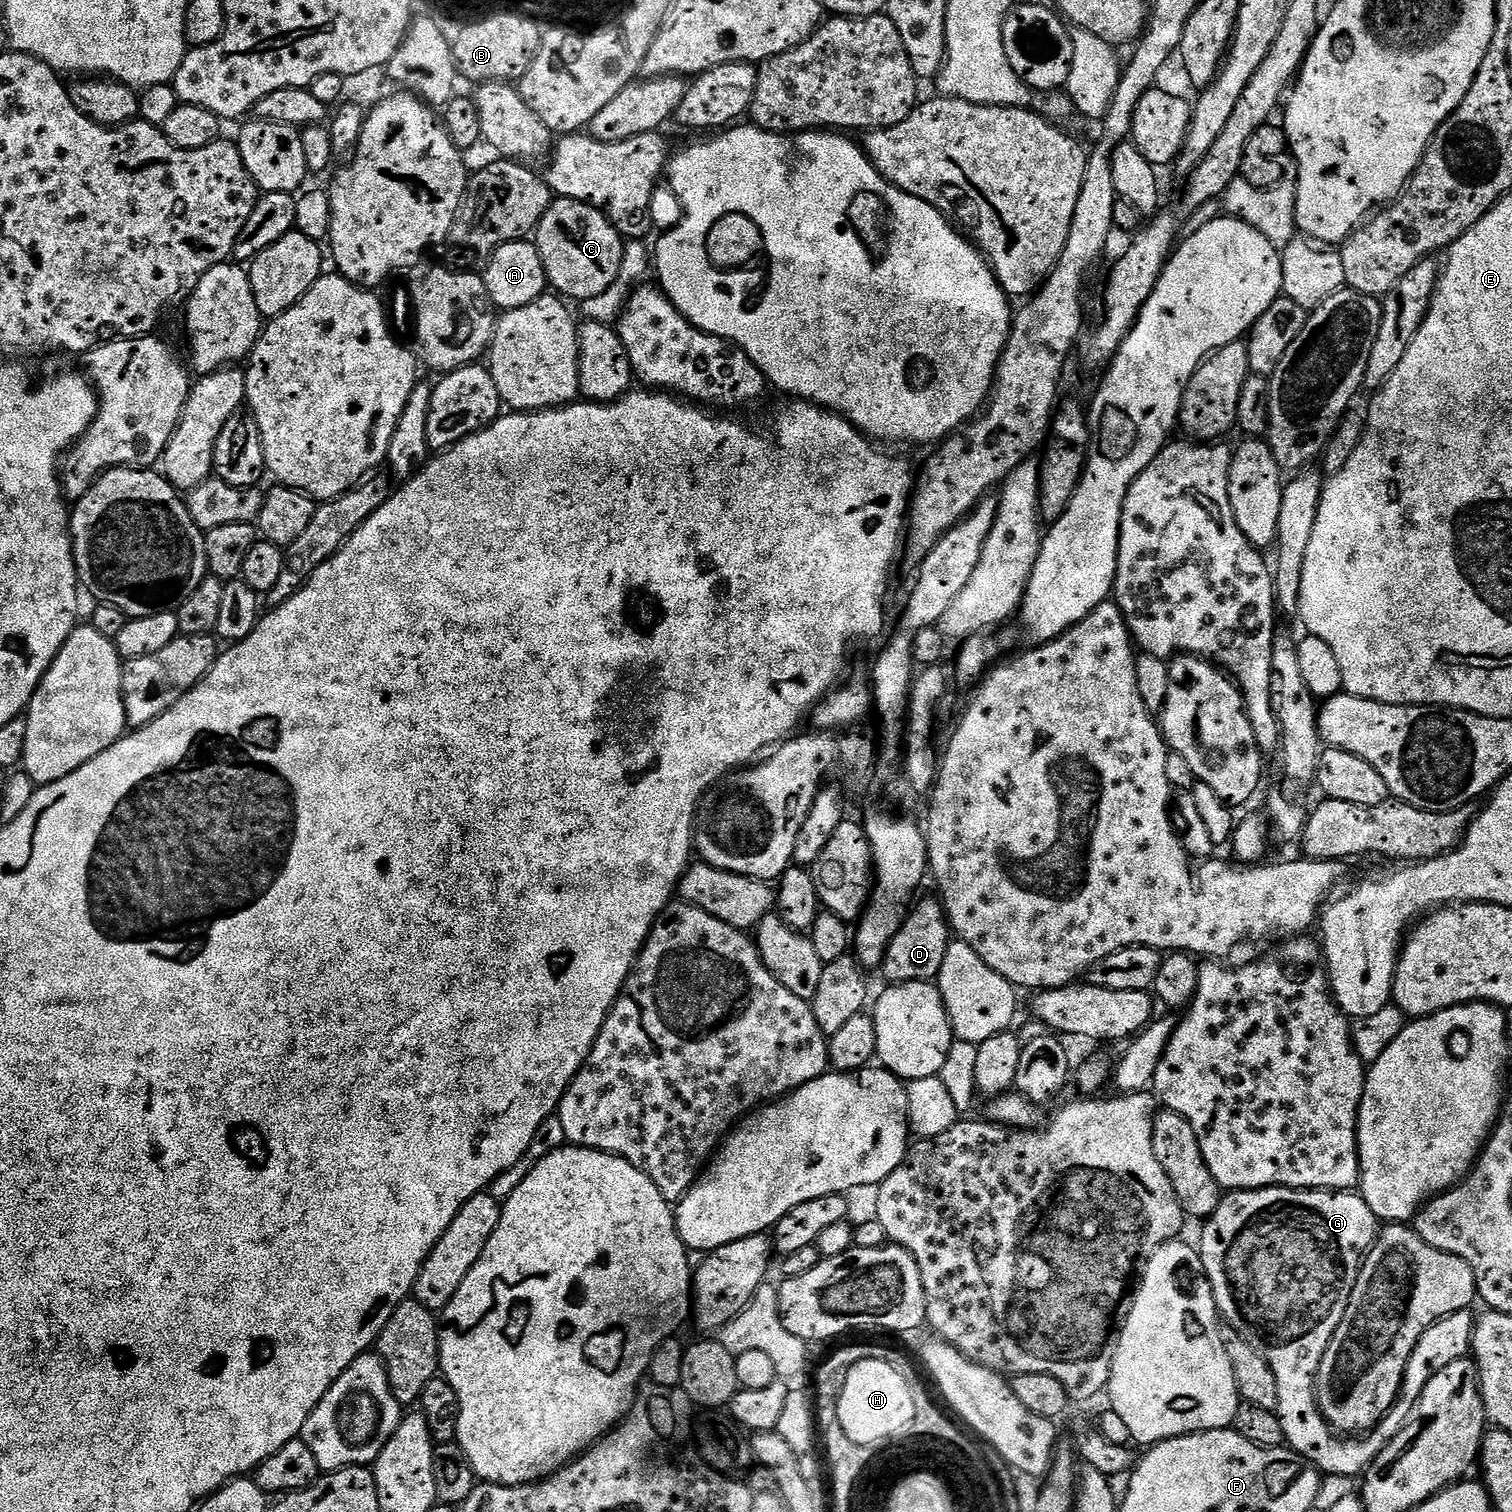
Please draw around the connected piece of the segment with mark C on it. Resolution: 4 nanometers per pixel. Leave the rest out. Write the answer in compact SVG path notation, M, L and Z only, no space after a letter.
M553 199L536 227L534 243L542 258L549 285L569 301L583 302L601 296L620 273L625 241L608 217L589 204Z

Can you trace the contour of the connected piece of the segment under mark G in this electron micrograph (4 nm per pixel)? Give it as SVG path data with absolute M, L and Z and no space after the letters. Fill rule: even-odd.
M1245 1188L1229 1191L1221 1199L1218 1210L1214 1210L1214 1214L1203 1221L1201 1228L1204 1229L1200 1232L1198 1251L1202 1258L1202 1266L1210 1278L1210 1286L1214 1290L1216 1310L1220 1313L1223 1323L1229 1324L1234 1330L1238 1330L1238 1334L1242 1334L1242 1338L1246 1338L1246 1342L1250 1342L1250 1346L1254 1346L1254 1350L1258 1350L1258 1354L1262 1358L1266 1358L1266 1362L1270 1362L1270 1370L1274 1370L1274 1382L1278 1382L1278 1406L1275 1414L1282 1424L1284 1444L1292 1451L1297 1452L1304 1460L1309 1460L1315 1468L1320 1469L1324 1476L1350 1476L1356 1478L1363 1474L1370 1466L1370 1462L1374 1462L1374 1458L1378 1458L1380 1451L1394 1438L1394 1434L1398 1434L1398 1430L1402 1430L1402 1426L1407 1422L1410 1410L1414 1410L1426 1382L1430 1382L1430 1378L1434 1378L1434 1374L1446 1370L1446 1366L1450 1366L1450 1362L1458 1362L1469 1355L1472 1347L1472 1331L1476 1325L1473 1313L1471 1311L1455 1312L1446 1318L1437 1320L1434 1326L1430 1326L1430 1330L1426 1330L1426 1334L1422 1334L1422 1338L1418 1338L1418 1346L1414 1346L1414 1354L1410 1354L1410 1362L1406 1366L1406 1374L1400 1387L1400 1397L1396 1399L1395 1406L1386 1413L1371 1432L1365 1432L1359 1438L1341 1438L1339 1435L1334 1434L1333 1429L1329 1428L1328 1423L1324 1420L1324 1415L1320 1413L1320 1407L1316 1405L1314 1377L1318 1366L1322 1362L1322 1354L1326 1354L1330 1338L1334 1338L1334 1330L1338 1330L1340 1314L1346 1310L1352 1287L1360 1273L1360 1263L1376 1240L1378 1231L1376 1215L1370 1210L1370 1206L1364 1201L1364 1197L1355 1191L1326 1192L1311 1188Z

